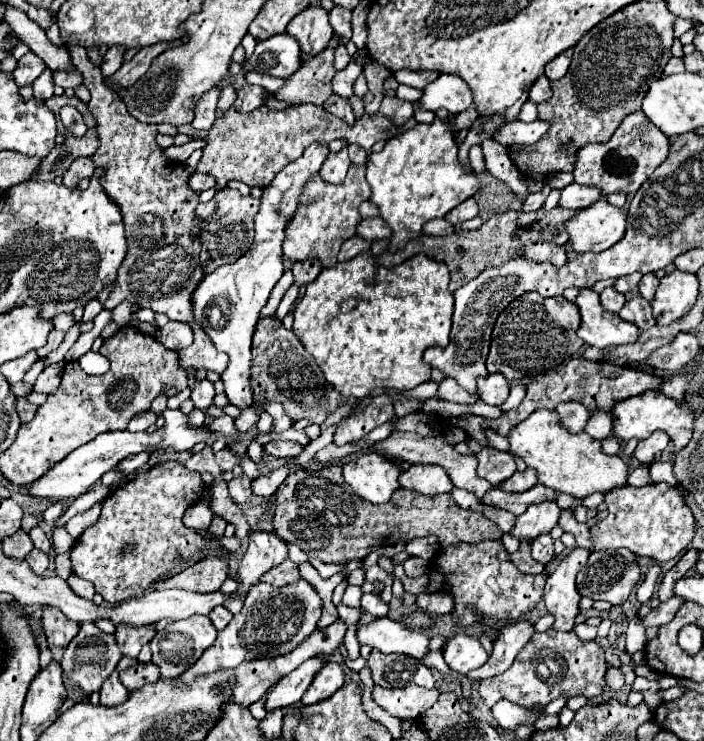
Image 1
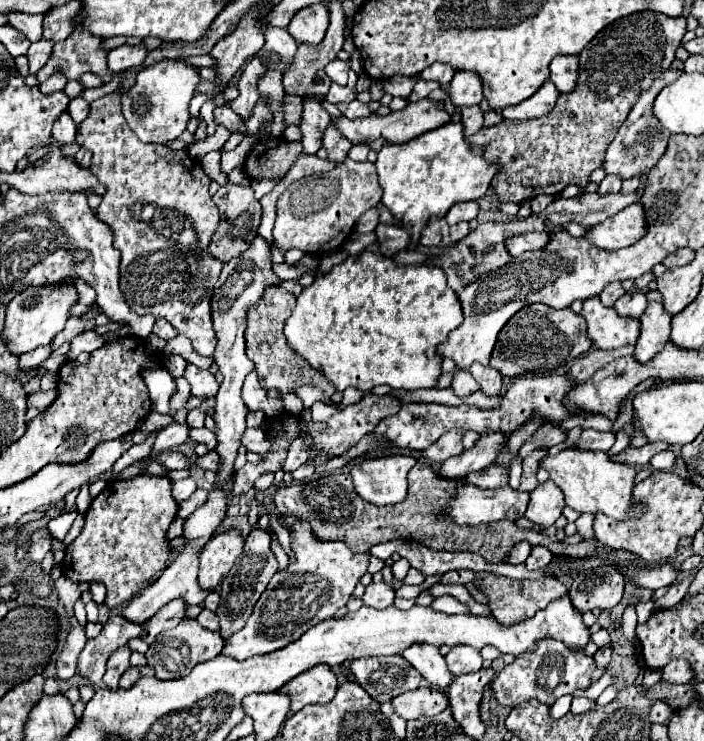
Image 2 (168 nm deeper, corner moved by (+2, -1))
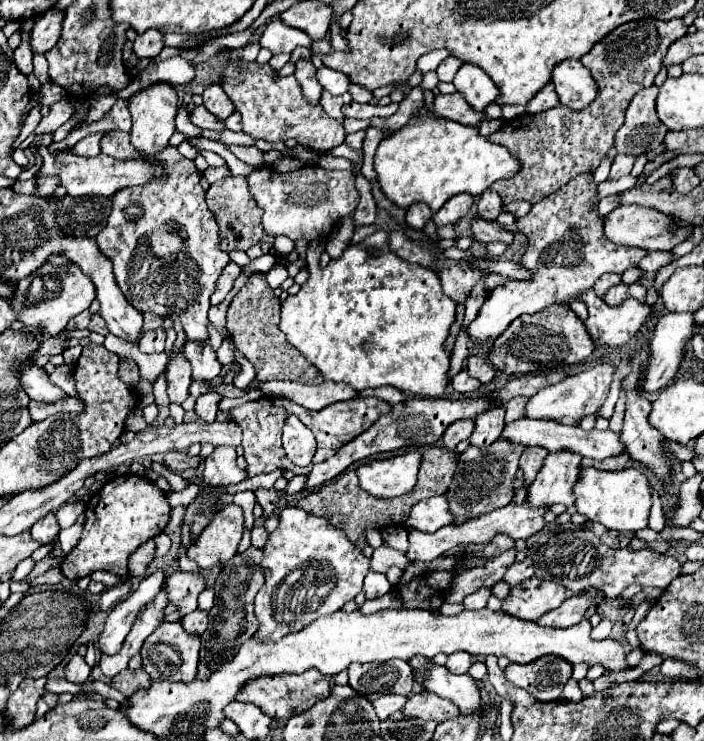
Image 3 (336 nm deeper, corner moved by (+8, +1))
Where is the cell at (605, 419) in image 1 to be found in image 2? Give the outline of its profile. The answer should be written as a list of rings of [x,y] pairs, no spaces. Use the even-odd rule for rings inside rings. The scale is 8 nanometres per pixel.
[[[585,429],[573,447],[581,449],[581,451],[605,451],[607,453],[613,447],[613,443],[615,443],[613,433],[601,433],[595,429]]]

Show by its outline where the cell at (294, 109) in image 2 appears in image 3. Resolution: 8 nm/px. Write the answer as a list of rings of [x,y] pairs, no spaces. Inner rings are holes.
[[[231,61],[223,77],[221,85],[243,117],[243,131],[253,139],[283,143],[293,137],[301,145],[317,151],[329,151],[345,141],[343,125],[337,119],[331,119],[321,105],[311,105],[301,97],[295,75],[275,81],[275,71],[269,65],[259,65],[257,61],[247,65],[243,61]]]

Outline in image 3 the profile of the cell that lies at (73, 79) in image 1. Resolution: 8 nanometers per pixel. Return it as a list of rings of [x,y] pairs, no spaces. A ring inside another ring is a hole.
[[[157,81],[157,83],[137,91],[135,95],[131,95],[131,99],[129,99],[129,113],[131,113],[131,119],[133,119],[131,143],[141,153],[147,153],[147,155],[155,155],[155,153],[163,151],[169,145],[171,135],[175,133],[177,109],[179,109],[177,91],[167,81]]]

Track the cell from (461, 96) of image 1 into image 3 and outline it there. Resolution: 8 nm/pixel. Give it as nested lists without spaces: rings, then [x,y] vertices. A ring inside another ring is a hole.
[[[469,63],[461,65],[453,83],[457,91],[467,99],[467,103],[475,107],[475,111],[483,111],[499,95],[491,77],[481,67],[475,67]]]

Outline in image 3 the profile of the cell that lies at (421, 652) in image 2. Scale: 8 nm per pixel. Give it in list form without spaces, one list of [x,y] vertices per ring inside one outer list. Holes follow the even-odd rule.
[[[423,655],[409,659],[409,665],[413,669],[427,669],[423,673],[423,685],[427,691],[451,699],[463,713],[473,713],[479,709],[479,691],[473,677],[453,675],[445,665],[437,665],[433,659],[423,659]]]

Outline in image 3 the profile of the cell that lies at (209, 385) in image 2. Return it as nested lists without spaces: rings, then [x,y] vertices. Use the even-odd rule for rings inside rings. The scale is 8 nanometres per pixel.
[[[187,341],[183,355],[193,367],[193,381],[213,381],[221,373],[221,363],[211,345],[199,347],[197,343]]]

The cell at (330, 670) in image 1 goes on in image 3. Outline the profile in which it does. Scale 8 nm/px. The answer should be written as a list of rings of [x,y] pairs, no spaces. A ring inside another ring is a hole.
[[[305,671],[301,675],[273,675],[273,677],[263,677],[263,679],[253,679],[249,681],[243,691],[235,697],[237,701],[245,703],[255,703],[261,707],[263,713],[267,713],[273,719],[289,719],[293,715],[299,715],[313,707],[317,701],[325,699],[331,691],[329,675],[323,675],[321,671]]]

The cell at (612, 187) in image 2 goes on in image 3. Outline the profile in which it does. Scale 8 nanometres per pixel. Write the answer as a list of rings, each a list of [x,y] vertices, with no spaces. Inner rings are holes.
[[[617,155],[617,157],[613,159],[609,179],[621,179],[623,175],[629,175],[629,171],[633,169],[633,163],[635,163],[635,159],[633,159],[633,157],[627,157],[627,155]]]

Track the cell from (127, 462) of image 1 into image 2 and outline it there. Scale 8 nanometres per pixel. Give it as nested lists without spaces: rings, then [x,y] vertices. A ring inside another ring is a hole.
[[[181,407],[181,409],[175,411],[173,423],[159,431],[157,441],[155,441],[155,445],[153,445],[153,451],[165,451],[165,449],[171,449],[171,447],[181,445],[181,443],[187,441],[187,433],[189,433],[189,427],[187,427],[187,423],[185,423],[187,413],[189,413],[187,407]]]

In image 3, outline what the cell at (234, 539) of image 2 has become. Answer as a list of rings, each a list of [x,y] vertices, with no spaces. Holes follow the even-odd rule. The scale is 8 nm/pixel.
[[[225,505],[215,519],[203,529],[199,539],[189,547],[187,557],[201,569],[227,563],[235,553],[243,533],[243,509],[237,505]]]

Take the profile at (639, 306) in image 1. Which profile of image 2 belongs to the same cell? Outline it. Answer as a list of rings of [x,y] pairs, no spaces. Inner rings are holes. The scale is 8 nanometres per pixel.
[[[633,291],[633,293],[625,293],[623,297],[619,297],[615,301],[615,311],[623,317],[641,317],[641,313],[647,307],[647,297],[643,291]]]

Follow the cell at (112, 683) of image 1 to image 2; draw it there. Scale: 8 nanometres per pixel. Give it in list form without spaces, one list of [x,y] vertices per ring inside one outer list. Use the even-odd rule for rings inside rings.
[[[123,645],[123,647],[119,647],[117,651],[113,651],[111,653],[111,657],[109,657],[109,661],[107,661],[107,673],[105,673],[105,677],[103,677],[103,683],[109,687],[109,689],[117,689],[119,685],[119,679],[121,679],[121,675],[131,667],[129,665],[129,657],[131,657],[131,649],[129,649],[129,645]]]

